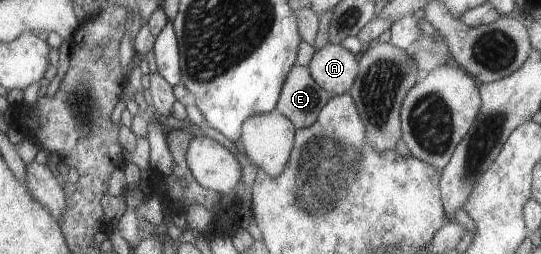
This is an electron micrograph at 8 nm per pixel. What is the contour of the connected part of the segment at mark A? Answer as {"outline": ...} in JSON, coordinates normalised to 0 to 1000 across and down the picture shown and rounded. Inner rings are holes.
{"outline":[[[604,169],[580,201],[567,272],[593,350],[621,374],[645,366],[664,280],[664,244],[643,193],[627,173]]]}

